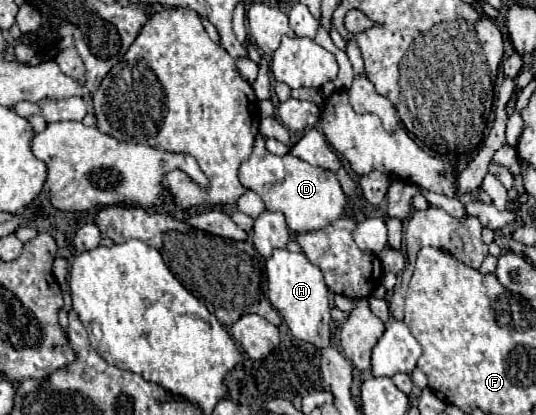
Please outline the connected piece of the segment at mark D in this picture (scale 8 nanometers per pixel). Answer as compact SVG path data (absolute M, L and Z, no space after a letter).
M257 135L251 157L239 167L239 181L245 189L259 193L269 211L281 211L289 229L295 233L325 229L331 221L337 221L343 215L347 205L347 195L333 171L313 167L289 153L283 157L269 153L263 135Z

